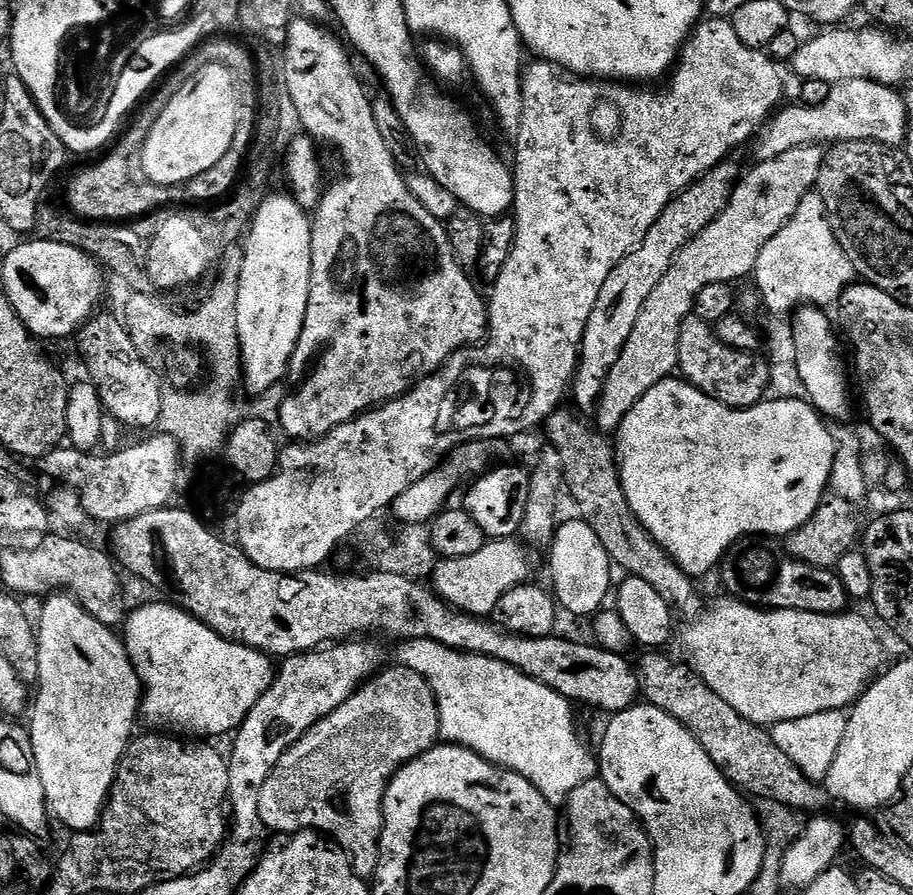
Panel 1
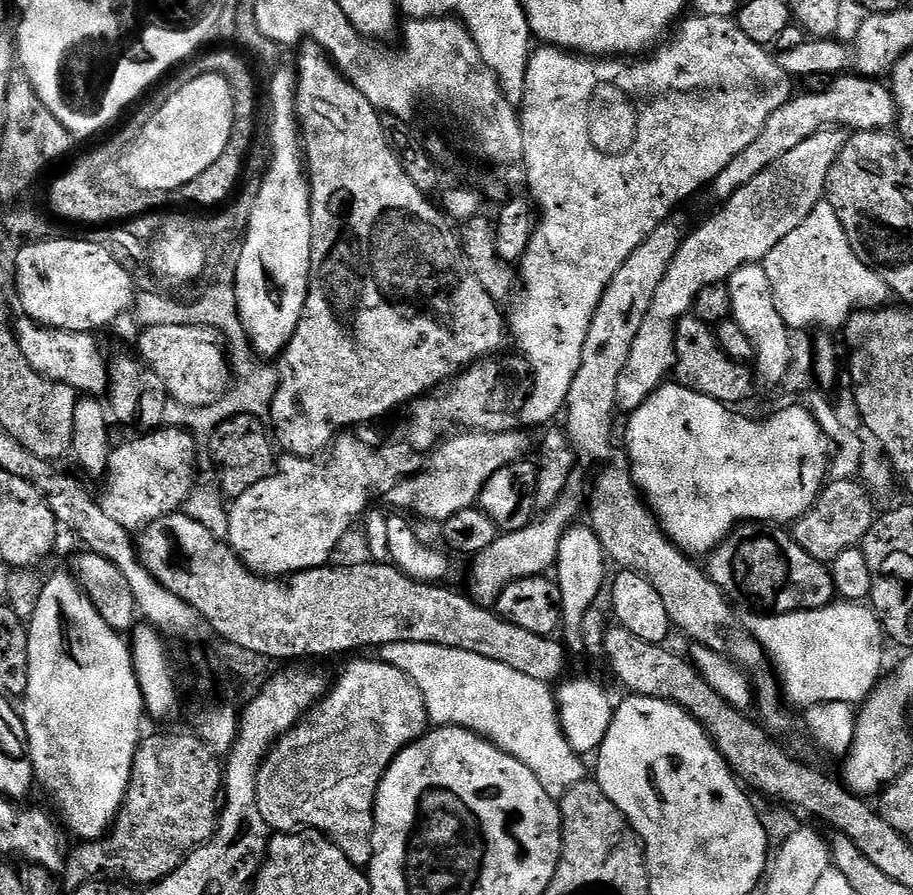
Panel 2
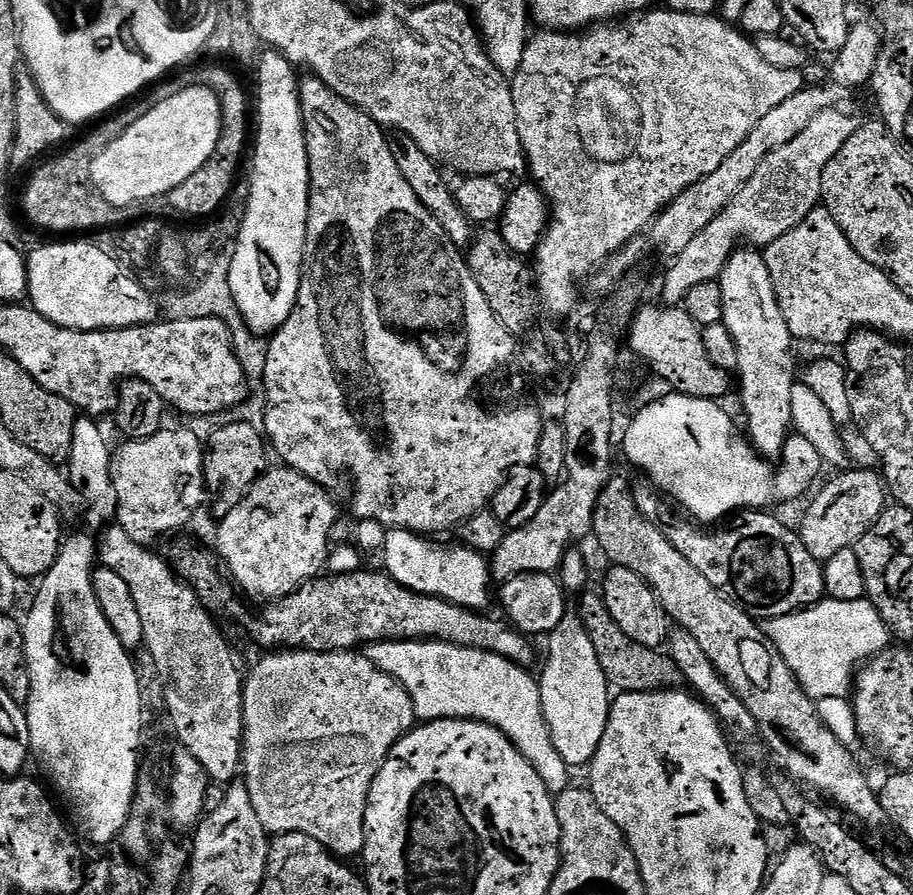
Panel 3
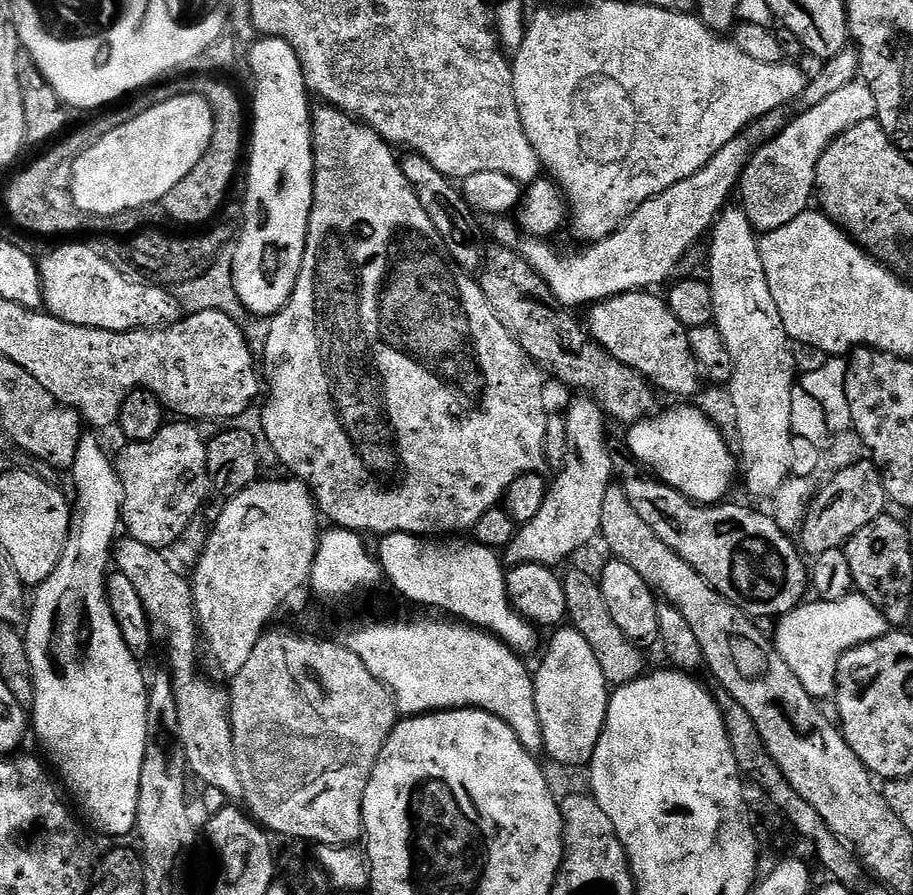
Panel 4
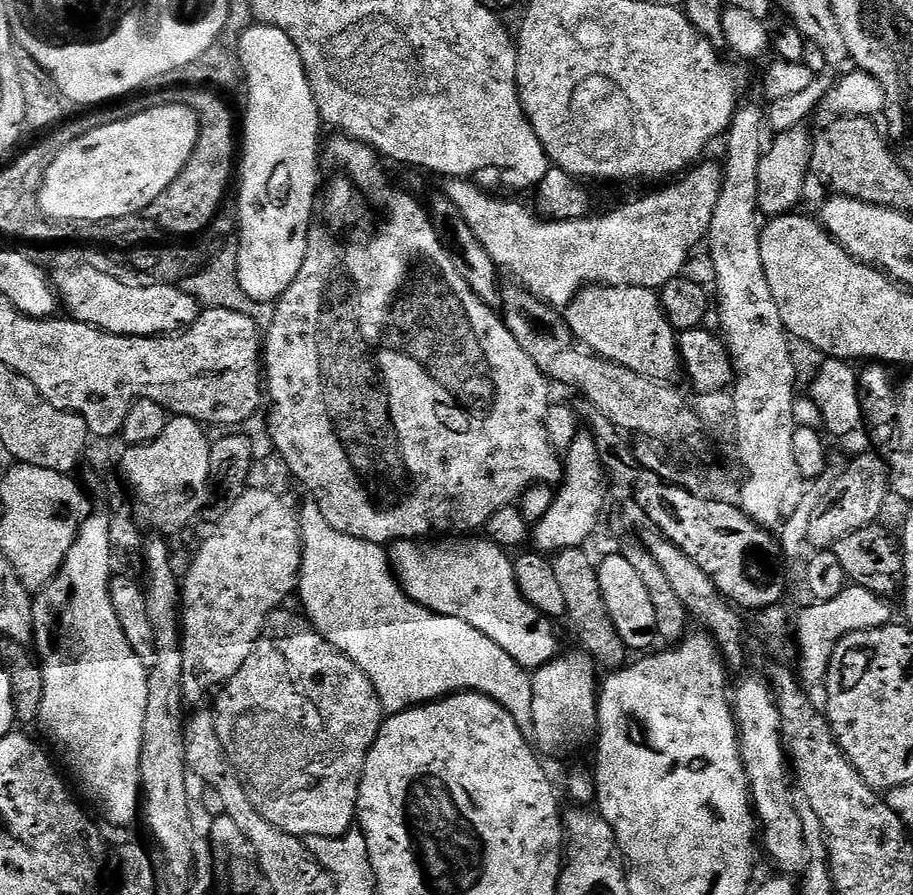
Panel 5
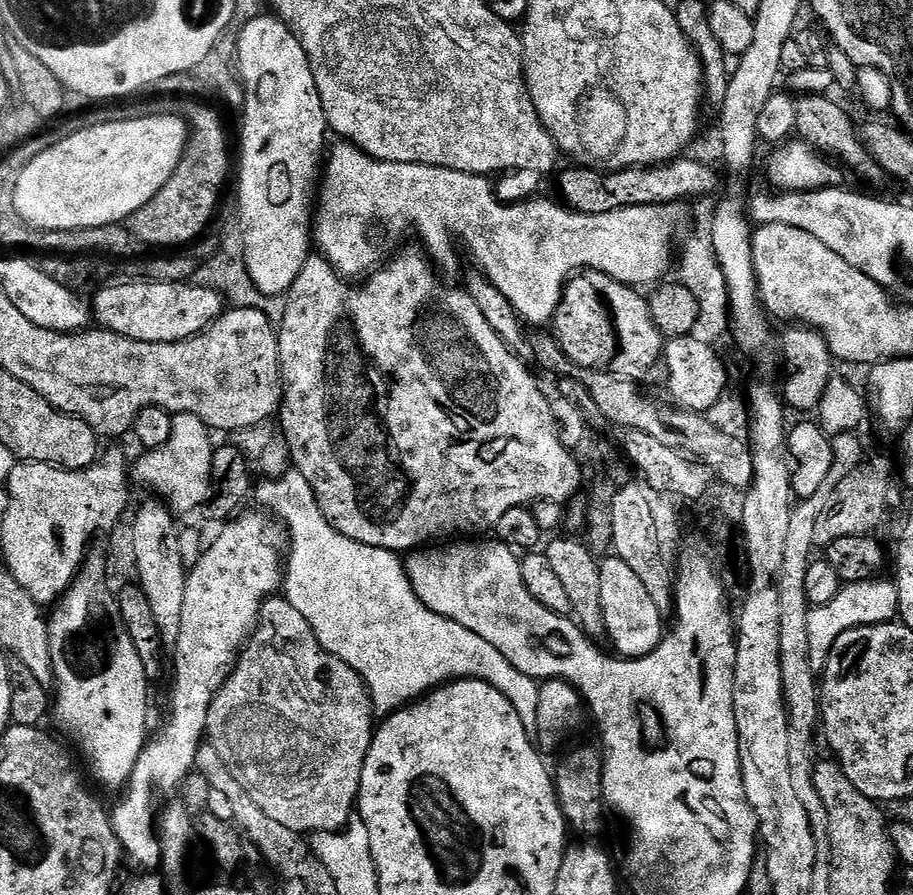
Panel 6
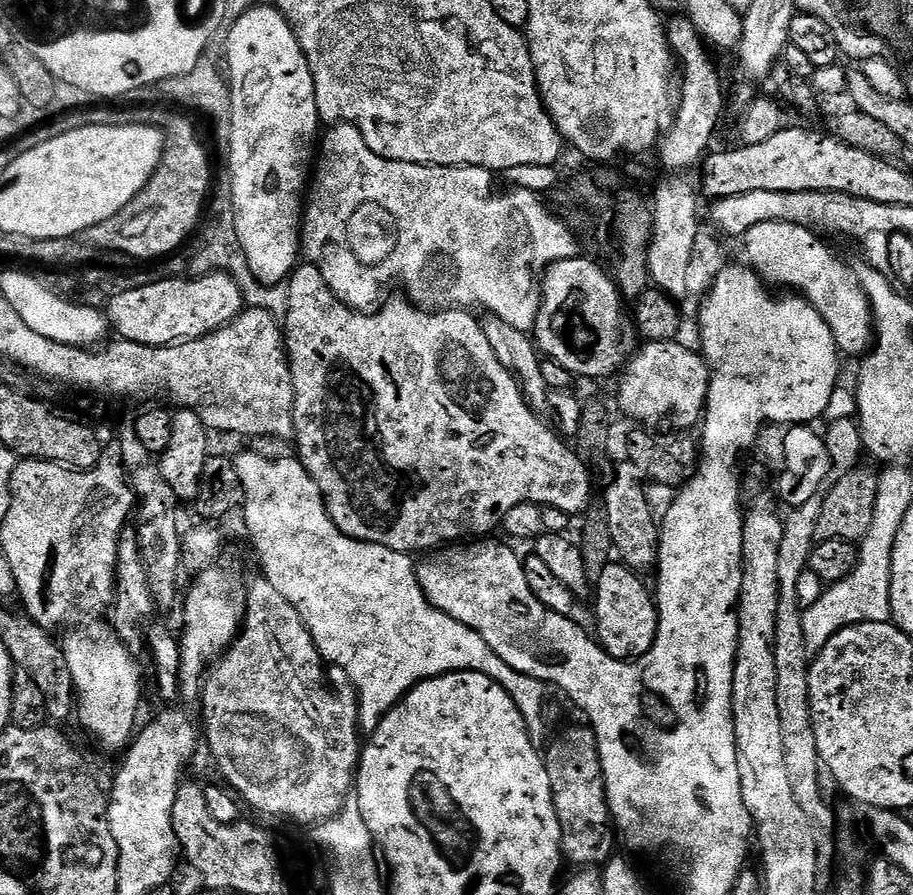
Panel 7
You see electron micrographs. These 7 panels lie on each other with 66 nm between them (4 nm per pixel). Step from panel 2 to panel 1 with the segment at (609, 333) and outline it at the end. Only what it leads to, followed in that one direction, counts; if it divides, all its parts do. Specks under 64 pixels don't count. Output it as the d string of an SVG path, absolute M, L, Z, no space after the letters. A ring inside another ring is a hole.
M732 162L711 168L705 176L695 180L685 192L679 192L668 203L666 210L658 214L658 222L650 226L650 234L646 234L644 241L630 255L622 258L622 262L613 270L610 278L606 278L606 283L602 285L602 290L598 294L598 302L594 302L594 310L590 310L590 322L586 322L586 330L580 343L580 358L574 377L577 409L592 410L600 403L604 384L608 380L608 371L618 361L627 338L633 333L646 298L650 298L654 286L662 282L666 270L670 270L679 252L695 236L702 234L702 230L706 230L706 226L710 226L710 222L718 218L718 214L722 214L737 183L738 171L736 172Z

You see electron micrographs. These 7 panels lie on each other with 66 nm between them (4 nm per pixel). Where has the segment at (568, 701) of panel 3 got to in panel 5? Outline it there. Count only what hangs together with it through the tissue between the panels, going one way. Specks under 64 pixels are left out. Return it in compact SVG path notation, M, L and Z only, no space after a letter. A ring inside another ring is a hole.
M583 650L561 655L531 673L534 694L534 744L541 757L568 756L576 752L588 736L595 737L600 723L597 665Z

